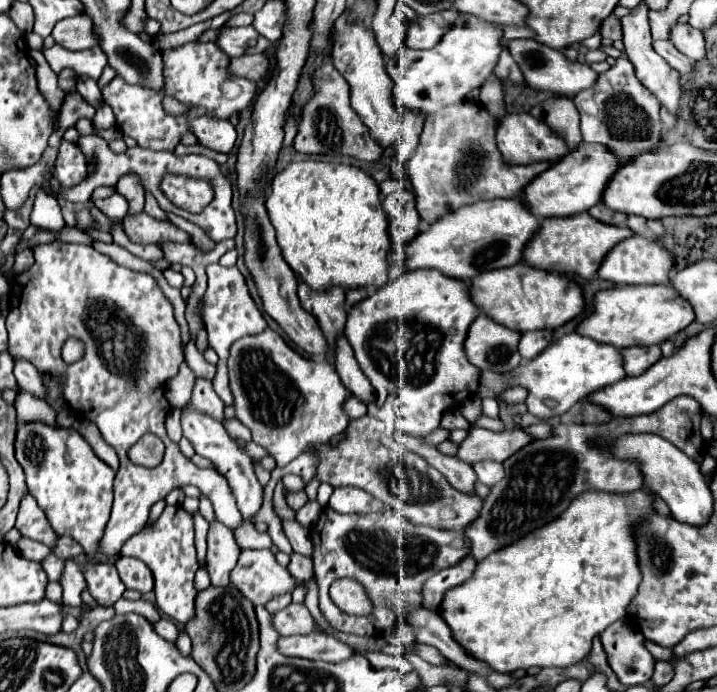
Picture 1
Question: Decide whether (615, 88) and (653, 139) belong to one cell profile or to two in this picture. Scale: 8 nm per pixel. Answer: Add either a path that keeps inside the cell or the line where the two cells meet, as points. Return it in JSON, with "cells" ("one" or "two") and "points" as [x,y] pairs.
{"cells":"one","points":[[634,115]]}

